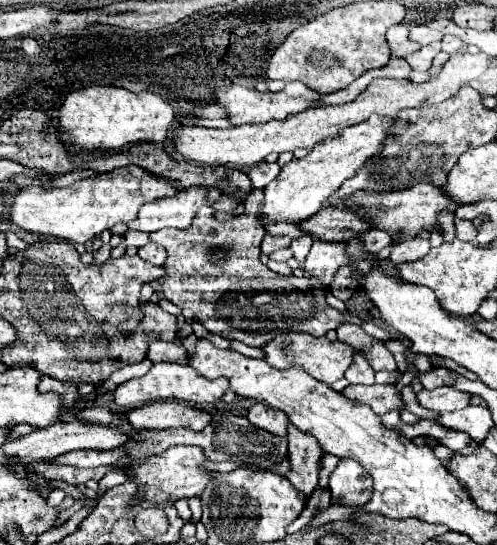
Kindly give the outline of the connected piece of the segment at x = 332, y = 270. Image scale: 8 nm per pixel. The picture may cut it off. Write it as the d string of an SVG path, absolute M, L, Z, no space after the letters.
M314 239L314 245L312 245L302 269L308 277L318 279L322 289L326 293L330 293L336 271L342 265L350 265L350 263L352 263L352 259L346 253L344 243L326 243L326 241Z

